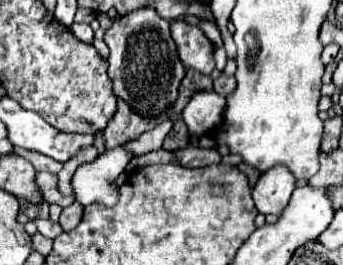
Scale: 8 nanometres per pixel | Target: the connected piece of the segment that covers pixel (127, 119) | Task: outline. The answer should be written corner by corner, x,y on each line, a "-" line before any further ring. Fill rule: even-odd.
118,100
116,114
108,122
108,126
102,130
104,138
106,138
106,146
116,148
128,140
134,140
142,132
156,128
166,118
168,118
168,114
160,114
160,116
156,116
156,120
144,120
144,116
136,116
136,112
132,112
132,108
128,108
128,102

